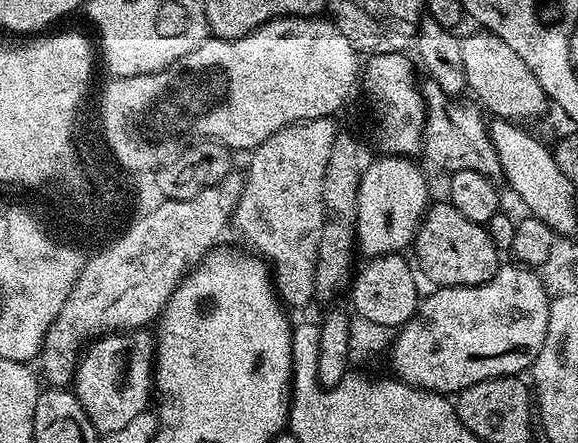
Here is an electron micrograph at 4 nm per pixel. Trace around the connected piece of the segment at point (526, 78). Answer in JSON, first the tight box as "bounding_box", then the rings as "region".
{"bounding_box":[457,30,549,120],"region":[[[475,30],[467,35],[457,48],[462,65],[465,66],[465,74],[468,89],[481,100],[480,105],[494,117],[498,119],[526,120],[525,118],[535,118],[541,115],[546,108],[549,108],[549,101],[544,88],[537,80],[529,66],[522,61],[521,56],[503,38],[486,30]]]}

